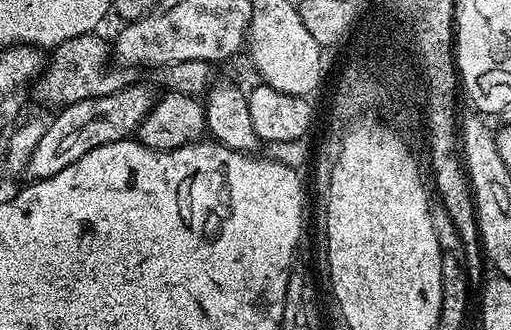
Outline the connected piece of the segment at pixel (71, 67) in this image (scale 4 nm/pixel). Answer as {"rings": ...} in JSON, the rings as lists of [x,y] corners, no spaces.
{"rings":[[[95,32],[78,35],[74,39],[66,39],[66,43],[51,50],[44,72],[30,86],[30,97],[33,102],[36,100],[40,105],[56,105],[55,107],[73,105],[82,99],[117,93],[119,89],[124,89],[137,80],[135,68],[108,69],[109,42],[107,45],[102,38],[96,36],[100,35]]]}

